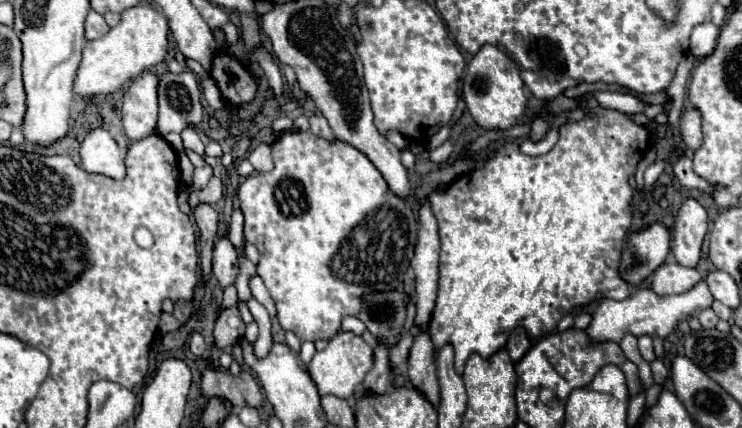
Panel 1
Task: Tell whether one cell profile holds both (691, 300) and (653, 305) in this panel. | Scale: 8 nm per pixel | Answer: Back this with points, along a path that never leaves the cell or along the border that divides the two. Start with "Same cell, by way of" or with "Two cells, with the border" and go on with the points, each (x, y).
Same cell, by way of (672, 308)

